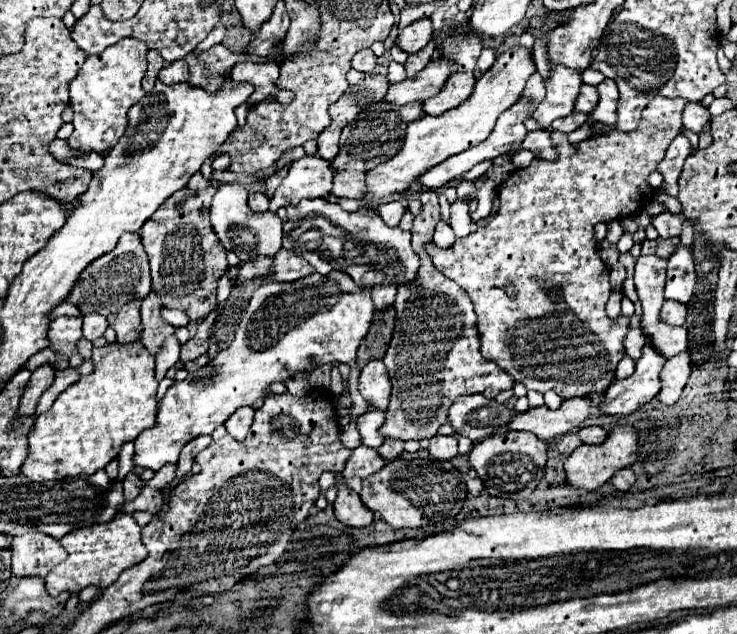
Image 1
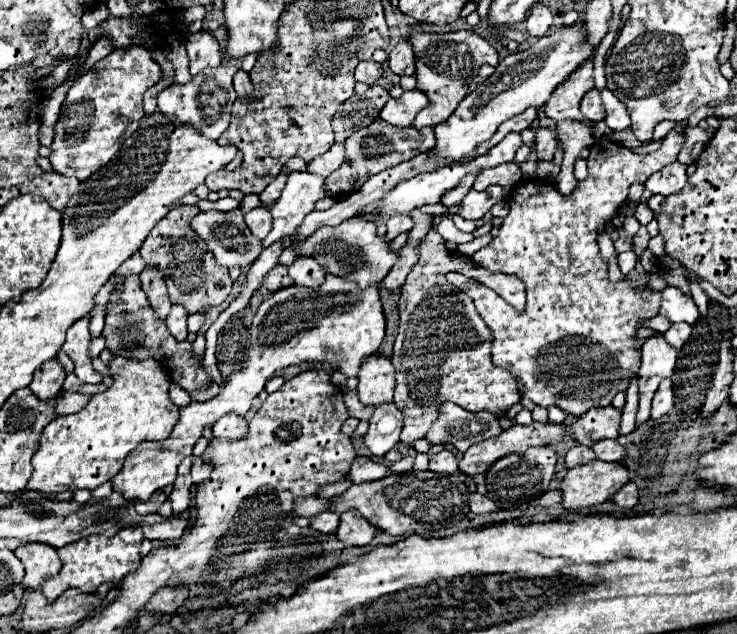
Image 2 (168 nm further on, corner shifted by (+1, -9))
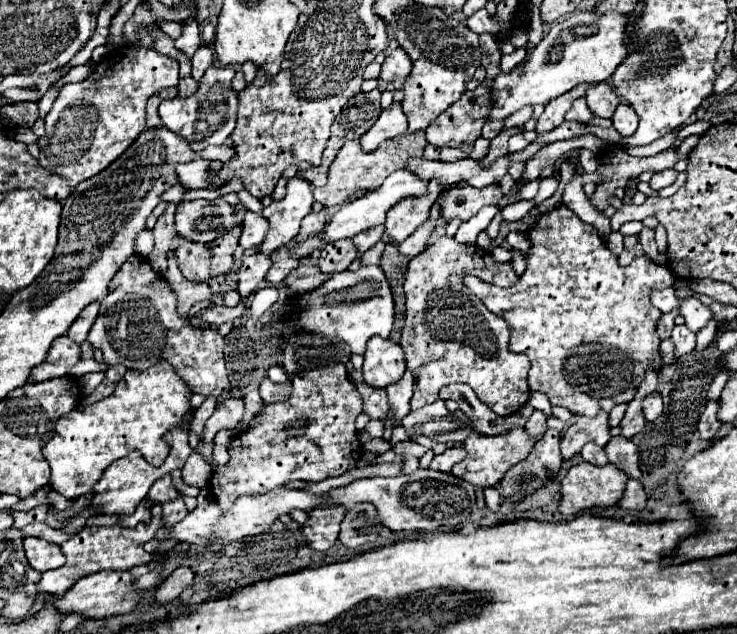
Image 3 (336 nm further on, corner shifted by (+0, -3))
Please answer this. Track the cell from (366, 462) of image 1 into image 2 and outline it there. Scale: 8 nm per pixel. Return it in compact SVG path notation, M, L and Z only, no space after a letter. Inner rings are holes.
M358 456L354 462L352 462L352 468L350 468L348 478L352 480L352 484L362 484L362 482L372 482L372 480L380 480L388 474L388 468L374 462L372 458L366 458L366 456Z

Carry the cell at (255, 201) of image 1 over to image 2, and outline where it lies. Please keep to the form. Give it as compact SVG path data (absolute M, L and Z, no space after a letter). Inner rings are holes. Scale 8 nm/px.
M258 206L258 208L252 208L248 214L246 214L246 224L248 228L252 230L254 236L258 236L260 240L268 236L270 228L272 228L272 216L270 216L270 210L264 208L264 206Z

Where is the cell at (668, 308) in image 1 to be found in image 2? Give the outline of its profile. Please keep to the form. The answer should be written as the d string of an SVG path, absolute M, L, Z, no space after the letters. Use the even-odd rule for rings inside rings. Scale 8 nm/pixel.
M680 322L680 324L672 324L666 332L664 332L664 338L674 346L674 348L682 348L682 344L690 338L692 334L692 326L686 324L686 322Z

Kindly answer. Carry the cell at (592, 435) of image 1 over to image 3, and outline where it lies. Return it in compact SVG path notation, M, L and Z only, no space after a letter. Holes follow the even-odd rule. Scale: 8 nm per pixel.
M617 436L617 438L611 438L609 444L605 446L605 452L607 452L607 458L613 466L617 466L619 470L627 472L629 478L635 478L635 480L641 480L641 468L639 468L639 452L637 452L637 446L623 438L623 436Z

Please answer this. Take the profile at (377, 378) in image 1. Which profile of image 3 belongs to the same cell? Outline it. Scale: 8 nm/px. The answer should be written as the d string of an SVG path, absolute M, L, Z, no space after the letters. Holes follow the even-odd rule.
M373 336L367 342L365 362L363 362L363 378L365 384L373 388L387 388L391 382L397 382L405 372L405 352L401 344Z

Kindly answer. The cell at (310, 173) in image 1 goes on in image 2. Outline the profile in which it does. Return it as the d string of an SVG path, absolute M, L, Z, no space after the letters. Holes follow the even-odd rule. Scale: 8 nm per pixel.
M308 170L290 172L288 182L276 200L272 214L272 230L264 238L264 246L292 234L304 220L308 212L314 210L314 204L324 198L324 178Z

